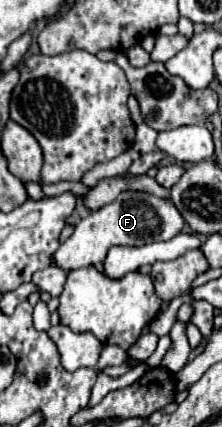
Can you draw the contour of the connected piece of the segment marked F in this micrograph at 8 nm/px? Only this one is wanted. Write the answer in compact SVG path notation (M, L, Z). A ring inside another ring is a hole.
M123 191L113 203L89 213L79 221L73 235L55 251L57 267L65 271L89 267L103 263L109 247L113 245L147 245L155 241L169 241L177 233L181 233L185 219L175 209L171 201L159 199L149 193L139 191Z

